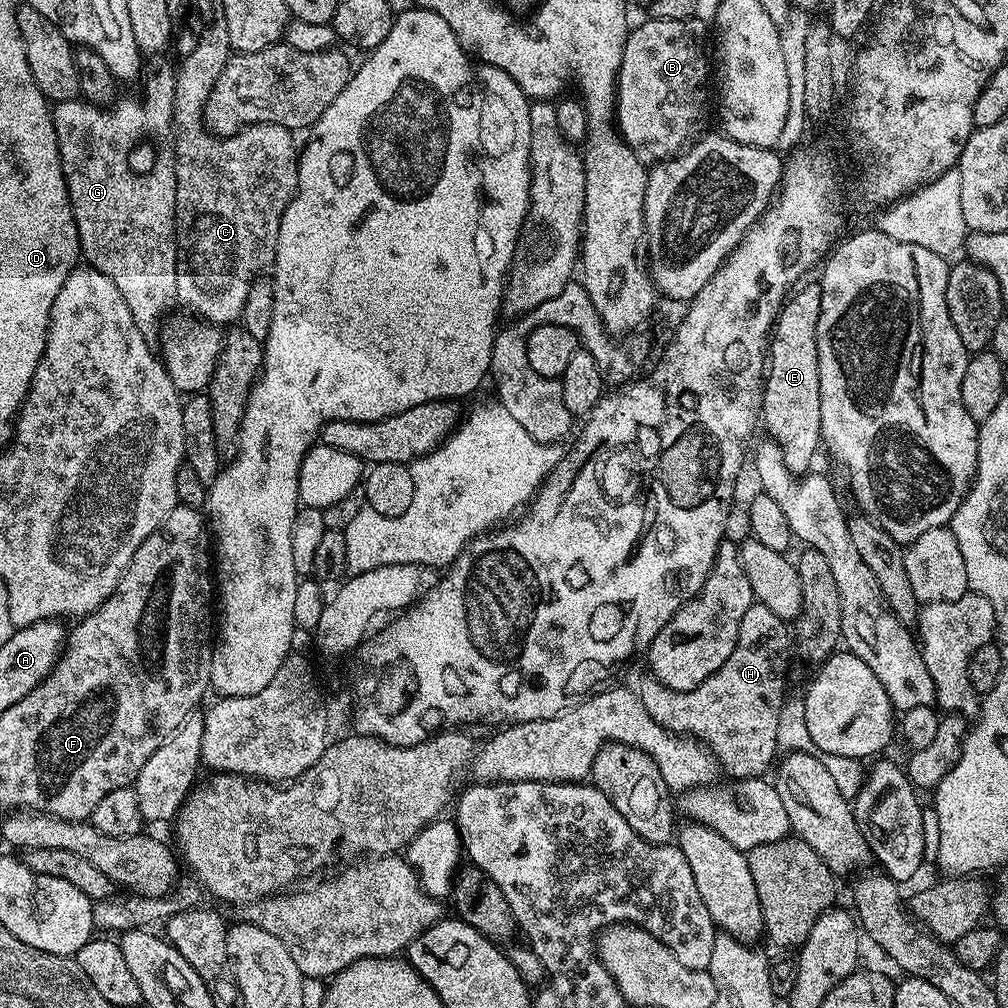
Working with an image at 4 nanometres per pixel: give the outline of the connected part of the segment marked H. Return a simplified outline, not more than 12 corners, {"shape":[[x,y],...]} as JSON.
{"shape":[[753,602],[734,654],[689,692],[645,678],[658,726],[737,781],[778,756],[789,625]]}

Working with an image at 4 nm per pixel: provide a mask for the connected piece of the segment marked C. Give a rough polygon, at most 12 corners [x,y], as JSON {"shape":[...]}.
{"shape":[[174,94],[176,298],[232,326],[276,263],[293,129]]}

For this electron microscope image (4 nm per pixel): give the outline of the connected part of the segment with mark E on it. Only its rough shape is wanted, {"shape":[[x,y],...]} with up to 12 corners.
{"shape":[[819,283],[770,333],[762,428],[791,472],[821,451]]}

